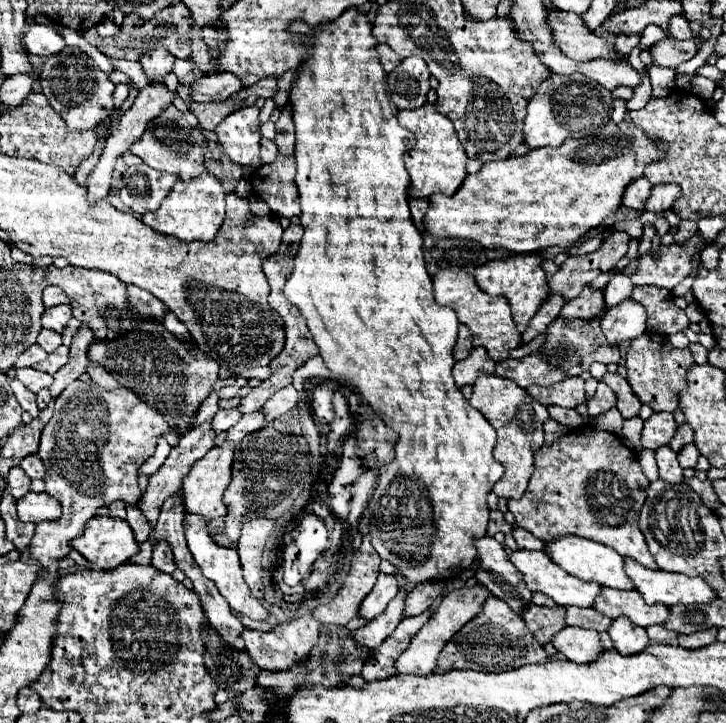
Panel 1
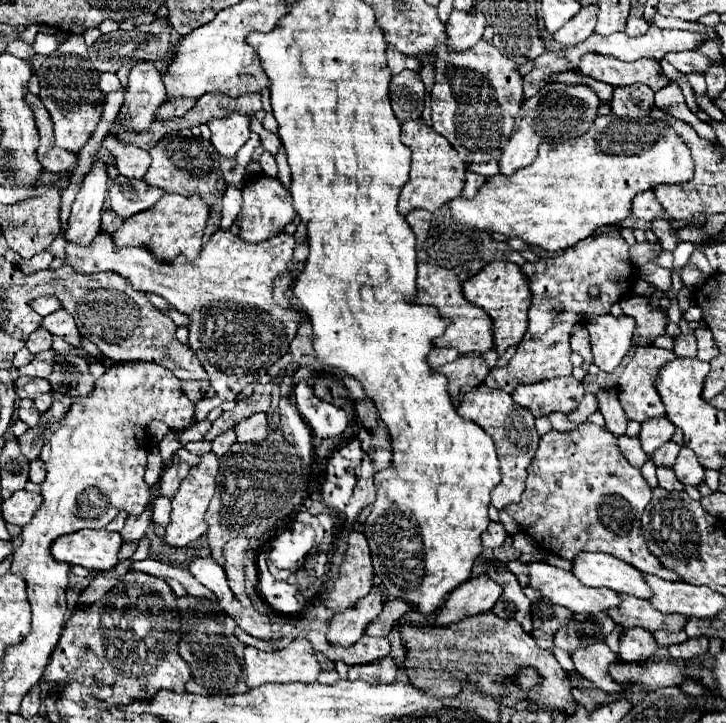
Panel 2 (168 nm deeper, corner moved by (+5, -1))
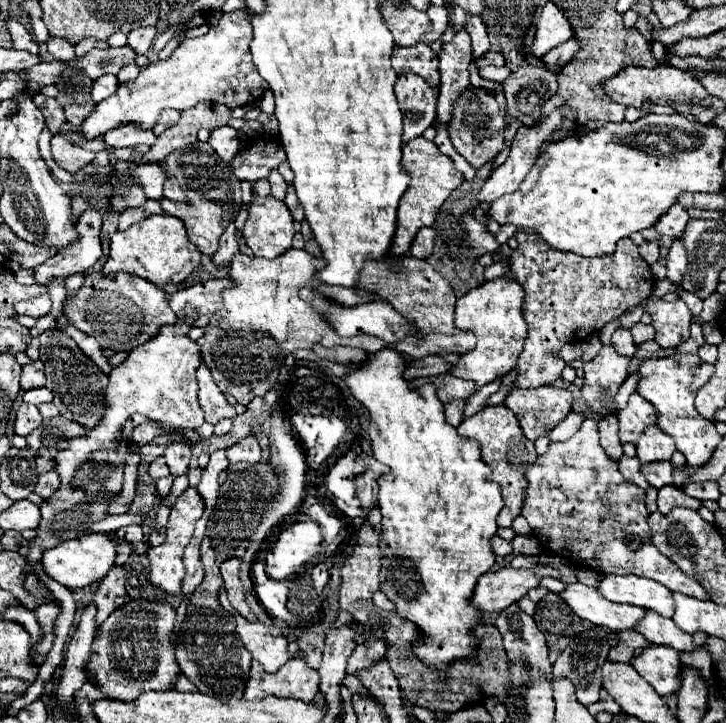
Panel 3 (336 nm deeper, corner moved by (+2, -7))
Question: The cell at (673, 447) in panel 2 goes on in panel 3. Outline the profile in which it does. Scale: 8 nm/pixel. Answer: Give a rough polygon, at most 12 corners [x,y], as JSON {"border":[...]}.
{"border":[[671,462],[641,466],[641,474],[653,488],[669,486],[673,480]]}

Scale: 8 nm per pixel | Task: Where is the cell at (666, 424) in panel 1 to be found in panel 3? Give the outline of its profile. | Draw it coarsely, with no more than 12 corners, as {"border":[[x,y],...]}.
{"border":[[657,426],[637,442],[641,464],[671,460],[673,440]]}

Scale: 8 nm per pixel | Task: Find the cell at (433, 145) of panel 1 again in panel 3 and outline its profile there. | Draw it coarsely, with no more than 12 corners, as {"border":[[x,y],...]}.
{"border":[[423,136],[403,144],[411,184],[389,256],[407,254],[463,174]]}

